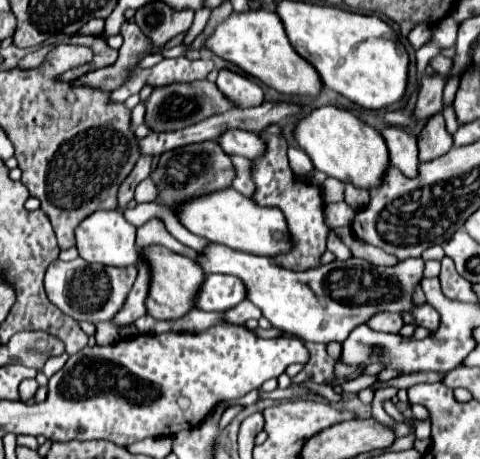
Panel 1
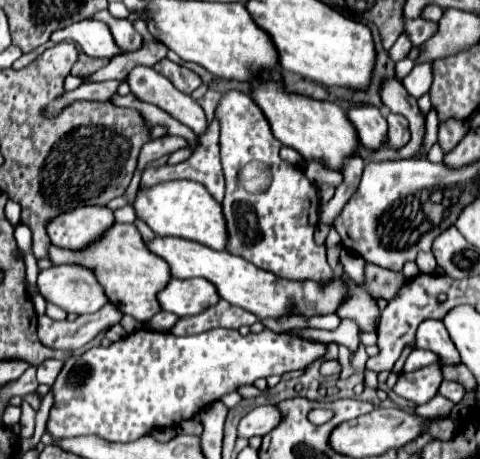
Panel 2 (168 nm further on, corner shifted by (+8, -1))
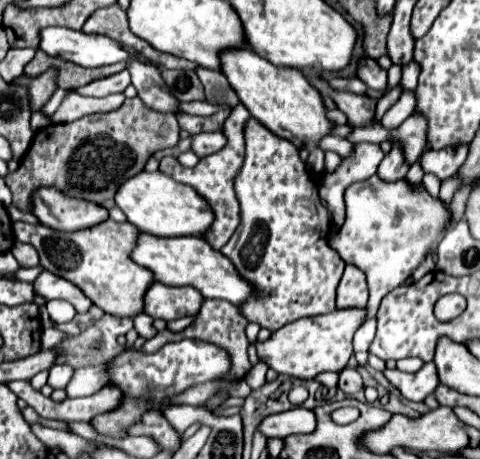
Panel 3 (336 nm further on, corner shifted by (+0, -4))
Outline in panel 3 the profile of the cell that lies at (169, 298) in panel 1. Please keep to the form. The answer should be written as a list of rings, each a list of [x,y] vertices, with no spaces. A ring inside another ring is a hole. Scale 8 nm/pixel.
[[[108,219],[90,229],[82,229],[76,233],[60,233],[44,225],[28,225],[16,221],[14,235],[18,241],[36,247],[40,255],[40,265],[46,271],[78,285],[104,313],[130,319],[144,313],[144,295],[154,283],[154,277],[152,271],[128,259],[128,251],[132,251],[132,243],[136,243],[136,235],[140,235],[140,229],[132,227],[132,223],[116,223]]]

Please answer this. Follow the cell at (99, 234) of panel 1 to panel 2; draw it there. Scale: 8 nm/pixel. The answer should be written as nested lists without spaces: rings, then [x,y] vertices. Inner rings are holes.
[[[80,206],[52,218],[46,224],[46,232],[52,244],[60,248],[80,250],[92,240],[100,238],[112,224],[114,216],[112,210],[108,210],[106,206]]]

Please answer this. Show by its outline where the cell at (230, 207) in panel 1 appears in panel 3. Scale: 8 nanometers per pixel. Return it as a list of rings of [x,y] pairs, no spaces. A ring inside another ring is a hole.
[[[142,171],[136,177],[122,183],[122,187],[116,193],[116,205],[126,213],[128,221],[136,225],[140,231],[160,237],[182,237],[182,235],[204,237],[214,219],[210,203],[198,191],[166,177],[160,171],[156,173]]]

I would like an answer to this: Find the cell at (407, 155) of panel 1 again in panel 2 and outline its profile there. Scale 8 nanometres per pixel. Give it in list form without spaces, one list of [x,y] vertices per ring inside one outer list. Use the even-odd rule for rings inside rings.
[[[370,104],[354,106],[354,108],[346,110],[346,116],[352,122],[352,126],[356,128],[358,140],[366,148],[374,150],[374,148],[382,146],[388,124],[386,124],[386,118],[382,116],[382,112],[376,106],[370,106]]]

